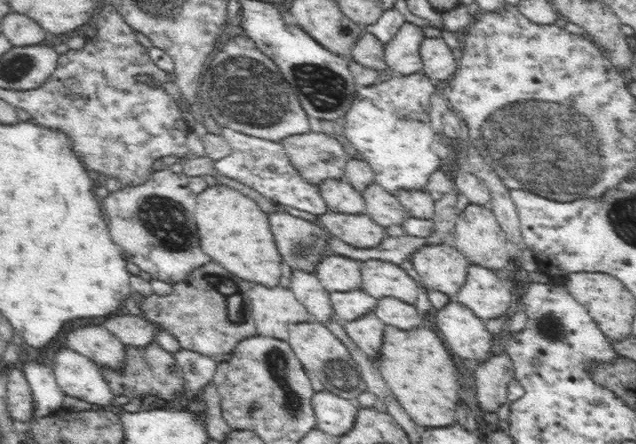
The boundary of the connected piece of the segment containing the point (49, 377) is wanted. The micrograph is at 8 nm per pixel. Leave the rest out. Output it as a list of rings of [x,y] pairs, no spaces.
[[[19,361],[18,369],[25,373],[25,380],[31,385],[33,402],[35,402],[33,420],[51,416],[61,409],[66,393],[56,383],[51,367],[43,367],[39,363],[31,362],[23,365]]]

